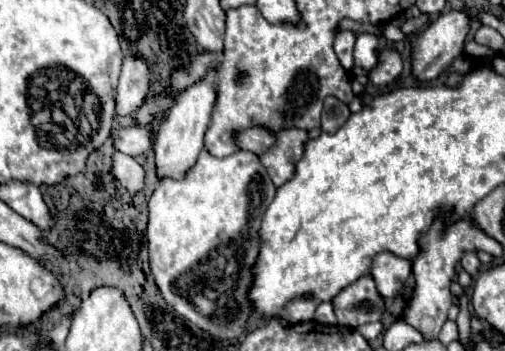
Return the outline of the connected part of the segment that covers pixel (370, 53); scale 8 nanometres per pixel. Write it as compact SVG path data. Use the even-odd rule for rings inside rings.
M359 34L353 50L355 66L363 70L371 70L377 62L377 52L379 52L379 38L373 34Z

